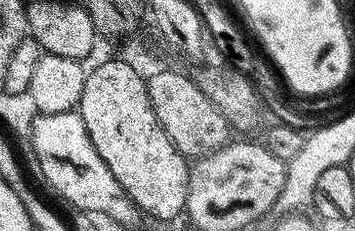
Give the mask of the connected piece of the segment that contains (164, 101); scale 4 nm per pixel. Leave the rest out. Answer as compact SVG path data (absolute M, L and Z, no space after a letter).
M169 69L147 79L147 92L158 123L185 157L203 156L229 141L229 124L212 101L203 95L192 76Z

